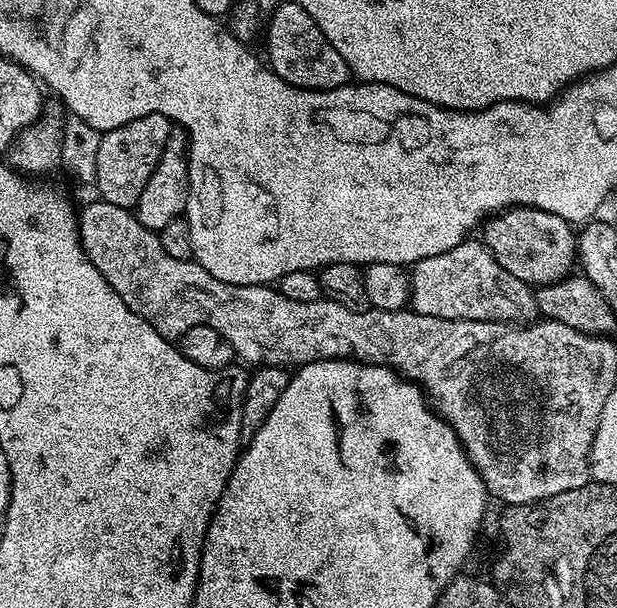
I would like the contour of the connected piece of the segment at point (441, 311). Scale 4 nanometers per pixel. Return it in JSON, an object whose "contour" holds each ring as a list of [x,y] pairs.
{"contour":[[[479,239],[462,241],[453,251],[433,255],[429,259],[416,261],[409,269],[411,275],[410,308],[421,315],[433,315],[437,319],[454,321],[510,321],[512,323],[530,323],[536,320],[535,289],[527,285],[517,275],[509,275],[497,259],[487,250]]]}

